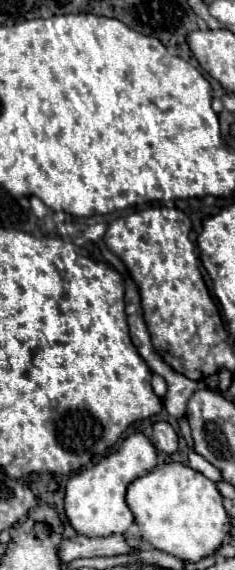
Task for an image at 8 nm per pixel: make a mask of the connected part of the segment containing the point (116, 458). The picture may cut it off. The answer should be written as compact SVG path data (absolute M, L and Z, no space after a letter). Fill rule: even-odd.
M133 434L125 438L123 446L101 458L93 468L81 470L79 474L71 476L65 488L65 514L71 526L77 530L77 534L89 536L89 538L105 538L113 534L123 534L127 528L135 522L133 512L129 510L125 502L127 486L151 472L157 466L157 452L149 438L143 434Z

